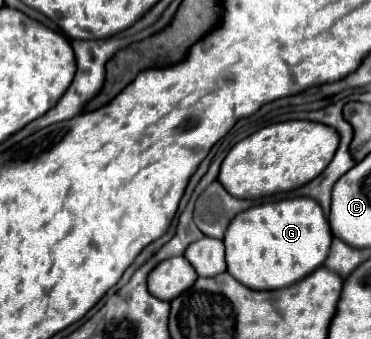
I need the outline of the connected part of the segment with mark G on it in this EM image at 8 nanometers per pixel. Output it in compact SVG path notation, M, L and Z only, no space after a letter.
M294 197L256 205L236 215L226 229L228 273L250 289L284 289L318 269L328 257L330 243L330 225L314 199Z

